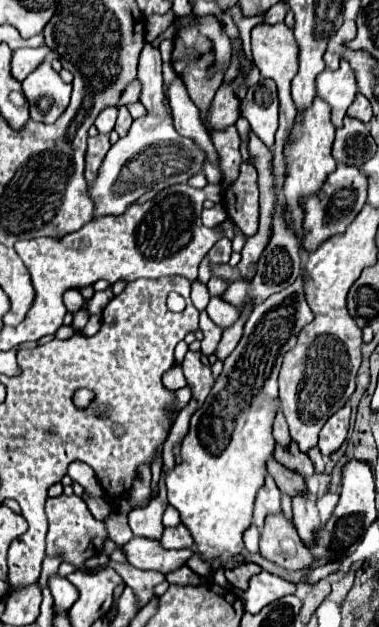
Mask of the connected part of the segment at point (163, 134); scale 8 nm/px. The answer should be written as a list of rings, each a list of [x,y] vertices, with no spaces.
[[[149,41],[145,43],[139,57],[137,79],[143,83],[141,103],[147,107],[147,115],[133,121],[129,133],[111,145],[95,183],[89,185],[89,193],[95,201],[95,217],[119,215],[125,207],[137,201],[145,191],[163,191],[167,185],[185,183],[191,175],[201,171],[205,159],[203,151],[187,137],[181,137],[173,121],[167,117],[163,105],[163,75],[161,75],[161,53]]]

